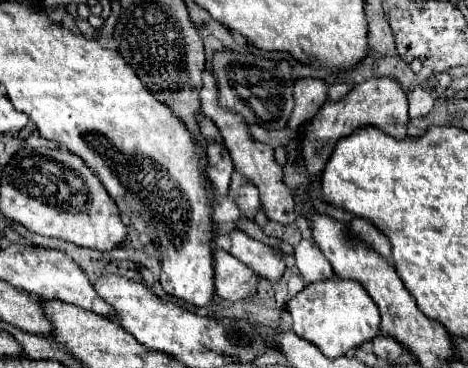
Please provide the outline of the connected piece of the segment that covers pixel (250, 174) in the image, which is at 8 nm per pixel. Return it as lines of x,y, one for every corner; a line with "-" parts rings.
205,66
203,80
201,80
201,110
219,128
223,142
233,156
235,168
259,188
261,206
263,206
267,218
281,222
281,224
295,222
295,202
293,202
291,190
283,184
283,168
275,162
273,148
253,140
253,136
249,134
249,124
243,120
243,116
235,116
235,112
227,112
225,108
219,108
219,94
217,94
217,88
215,88
215,76
211,76
209,66

